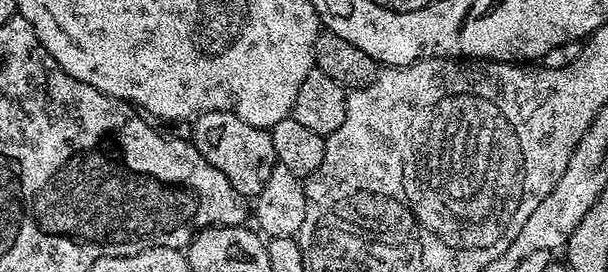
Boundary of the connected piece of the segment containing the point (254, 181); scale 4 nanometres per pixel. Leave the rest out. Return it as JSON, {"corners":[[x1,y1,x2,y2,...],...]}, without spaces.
{"corners":[[222,110,198,114,191,123,193,147,204,156,207,164,219,168,219,172,223,172,223,176,227,176,227,180,233,185,235,192,242,198,256,199,257,194,263,192,263,184,267,184,267,176,271,176,273,167,278,165,272,133,264,126,252,126,247,124,247,120,239,120,239,116]]}

